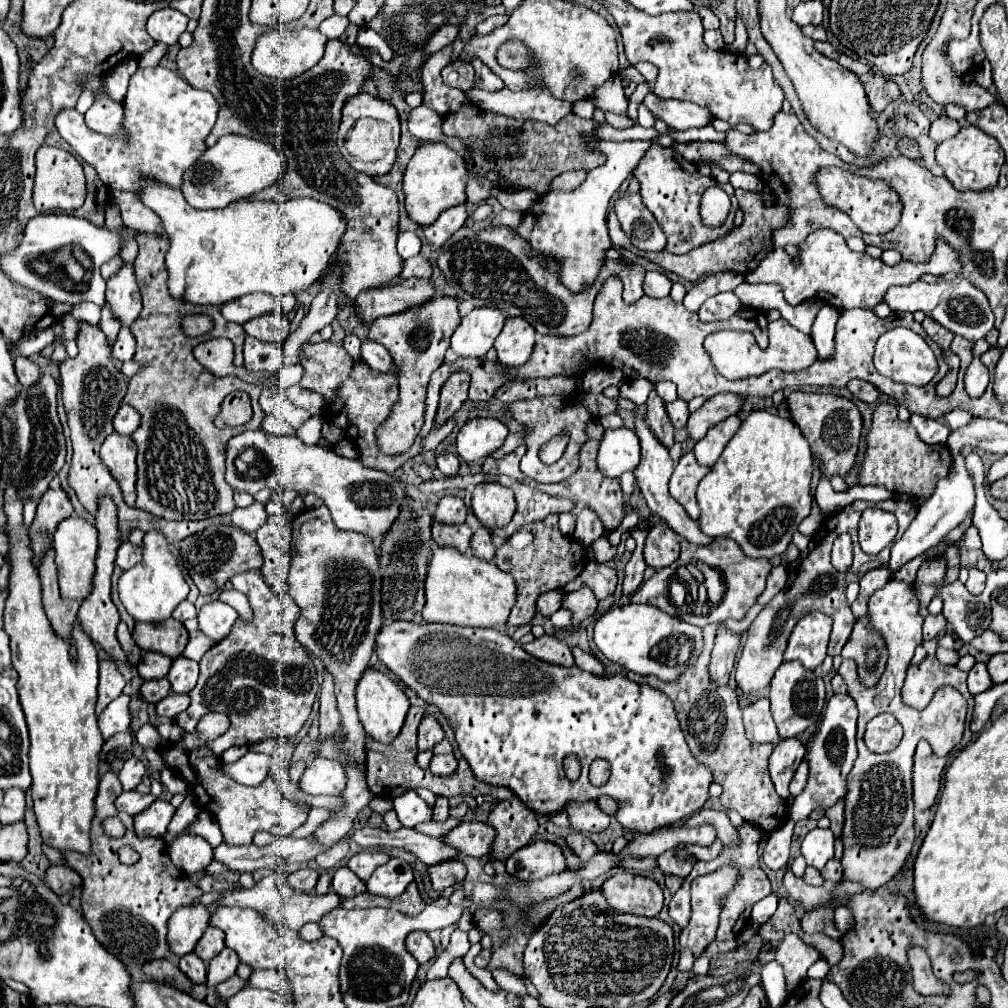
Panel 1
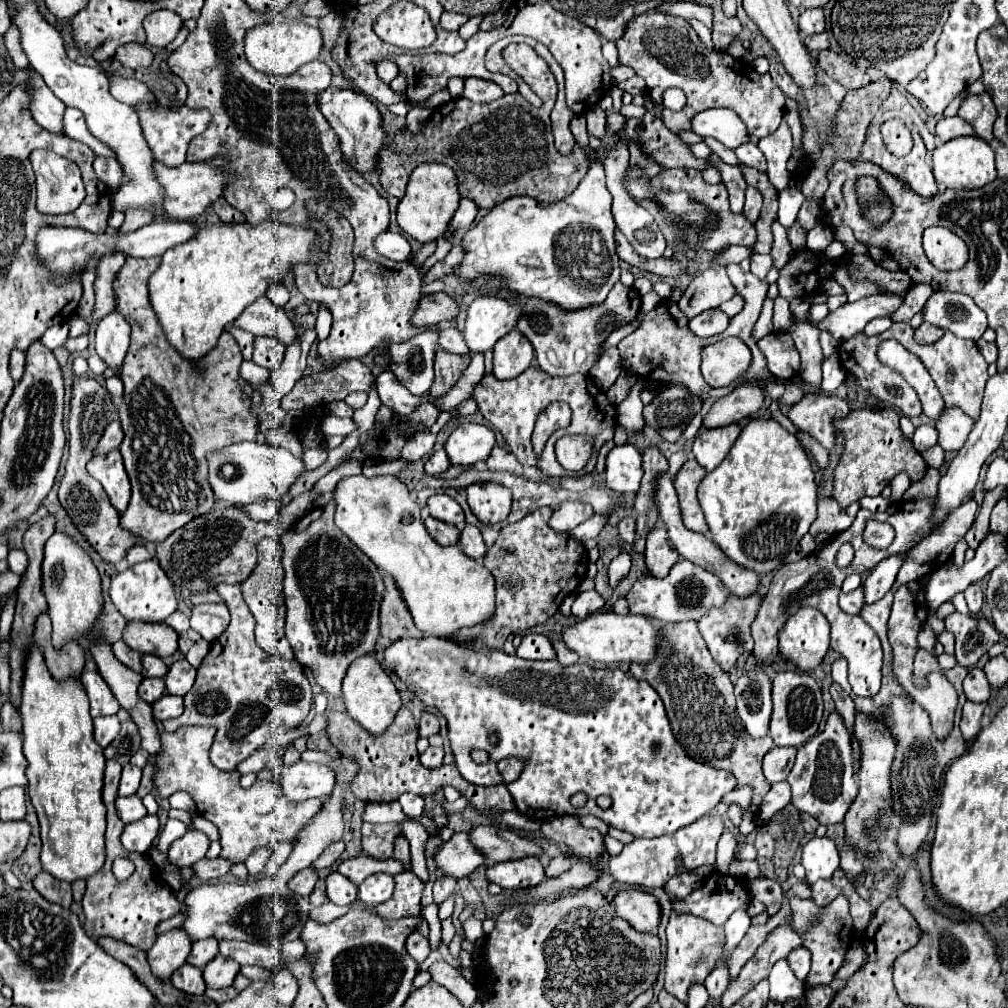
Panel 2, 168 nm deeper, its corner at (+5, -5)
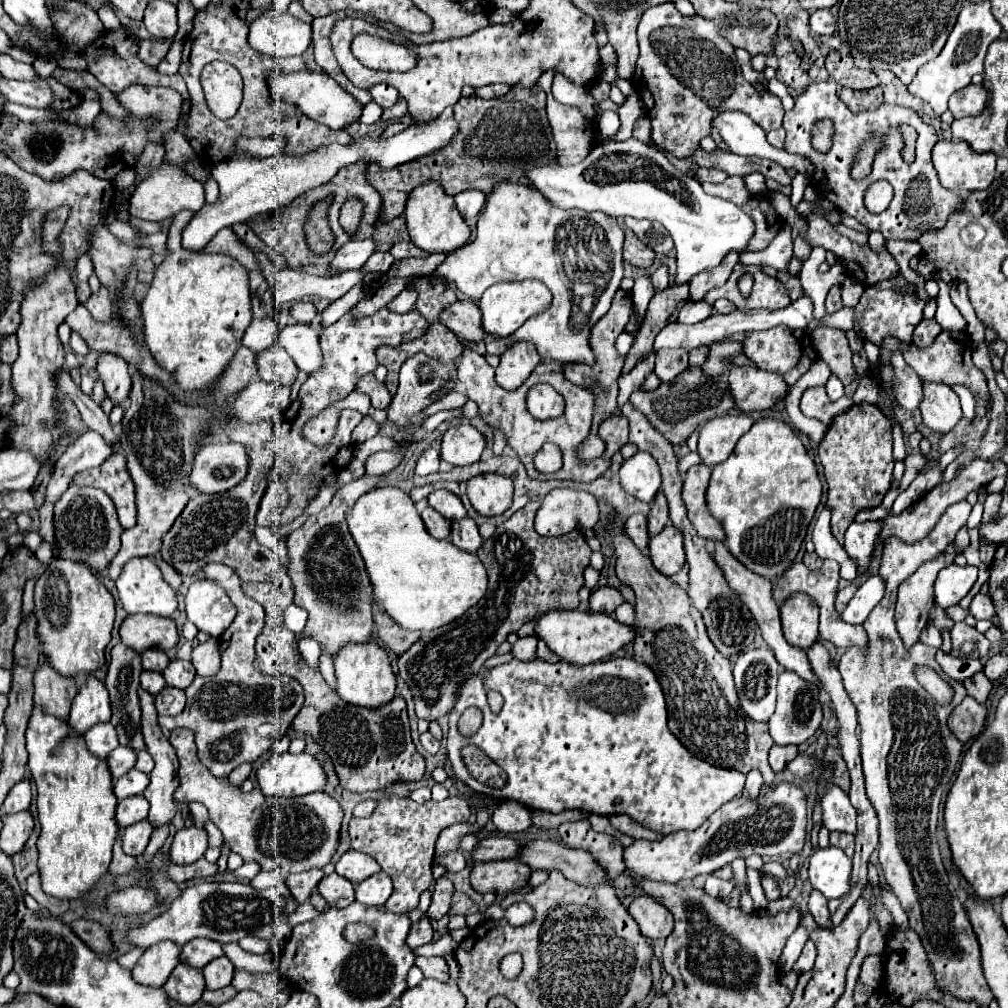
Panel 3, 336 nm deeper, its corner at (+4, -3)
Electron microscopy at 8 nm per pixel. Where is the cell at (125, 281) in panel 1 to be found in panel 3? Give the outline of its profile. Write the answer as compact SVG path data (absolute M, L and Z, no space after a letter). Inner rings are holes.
M106 353L98 361L98 375L104 383L106 395L114 405L122 405L128 401L128 393L132 389L132 377L128 363L112 353Z

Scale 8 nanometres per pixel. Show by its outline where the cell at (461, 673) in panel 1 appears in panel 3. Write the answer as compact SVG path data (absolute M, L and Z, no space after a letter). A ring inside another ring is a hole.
M614 657L614 659L608 659L608 661L598 661L598 663L592 663L592 665L570 665L566 661L558 661L558 663L548 663L548 661L540 661L540 659L532 659L532 661L518 661L518 659L512 659L504 665L498 665L494 669L486 669L484 675L476 675L472 679L468 679L462 689L460 689L460 697L454 705L454 709L450 711L450 733L448 733L448 745L446 745L446 753L448 753L448 761L452 763L452 769L454 769L454 775L458 781L462 781L464 785L468 785L474 793L478 795L486 795L490 799L510 799L510 801L518 801L530 809L540 809L540 811L550 811L550 813L560 813L564 809L578 809L578 811L584 811L584 813L596 813L596 815L612 815L612 813L626 813L630 815L634 821L638 821L640 825L652 829L652 831L660 831L664 835L668 833L674 833L674 831L680 831L680 829L696 829L700 827L718 807L722 807L722 803L734 799L740 795L740 791L744 789L744 781L746 781L746 775L738 773L738 771L732 771L732 769L722 769L722 767L714 767L714 765L708 765L706 761L702 759L696 759L694 755L690 755L690 751L670 733L668 725L666 725L666 699L664 699L664 693L662 693L662 687L654 675L654 671L646 665L646 663L636 663L632 657ZM488 689L496 689L502 697L504 697L504 705L502 705L502 711L500 713L494 713L486 701L486 691ZM602 691L606 691L606 699L610 699L610 703L606 703L606 699L602 699ZM602 703L606 703L606 707L602 707ZM468 707L478 707L482 713L484 713L484 721L482 721L482 727L478 729L476 735L472 737L464 737L460 731L458 731L458 719L460 715L468 709ZM468 743L474 743L478 745L494 763L498 763L506 775L508 775L508 783L504 789L498 789L496 793L484 793L484 785L478 783L466 769L466 765L462 763L460 759L460 749ZM620 797L622 803L616 805L614 799Z

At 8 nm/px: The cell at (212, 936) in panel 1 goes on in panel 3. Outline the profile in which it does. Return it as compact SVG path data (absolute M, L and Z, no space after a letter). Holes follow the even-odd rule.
M192 939L190 943L182 945L180 963L202 971L212 959L222 957L222 955L224 955L222 945L214 943L212 939Z

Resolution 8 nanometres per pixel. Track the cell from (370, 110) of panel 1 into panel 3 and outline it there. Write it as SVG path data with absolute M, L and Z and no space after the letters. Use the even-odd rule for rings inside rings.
M310 69L294 71L294 73L268 71L266 83L268 83L270 95L274 101L284 101L284 103L296 105L302 115L306 115L312 121L318 121L334 131L344 129L346 125L354 123L362 115L360 103L354 103L352 95L346 95L346 91L338 89L338 83L334 83L334 79L330 79L326 73L314 73Z

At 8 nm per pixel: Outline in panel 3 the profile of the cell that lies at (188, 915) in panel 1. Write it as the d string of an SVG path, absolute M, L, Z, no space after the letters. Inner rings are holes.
M162 941L154 947L148 947L132 969L134 981L146 987L162 987L172 969L178 965L178 955L180 947L176 943Z

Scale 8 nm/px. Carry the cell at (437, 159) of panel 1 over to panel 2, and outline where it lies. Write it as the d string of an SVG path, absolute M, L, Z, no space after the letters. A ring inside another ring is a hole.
M421 163L417 169L413 169L405 197L399 201L397 207L397 223L399 227L419 243L429 243L447 231L447 225L453 217L453 213L459 207L459 191L457 191L457 175L453 169L441 163Z

